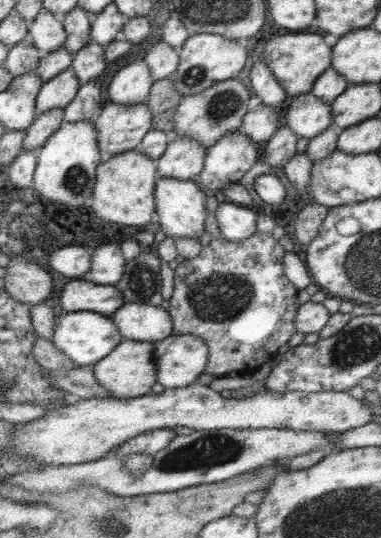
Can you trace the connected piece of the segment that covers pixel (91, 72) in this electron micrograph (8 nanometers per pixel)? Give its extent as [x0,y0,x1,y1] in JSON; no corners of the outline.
[71,41,107,84]

